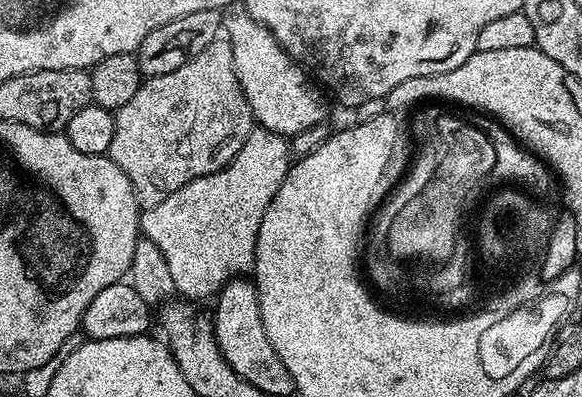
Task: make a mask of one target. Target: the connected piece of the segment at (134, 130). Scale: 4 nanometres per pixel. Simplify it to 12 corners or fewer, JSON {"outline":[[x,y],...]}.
{"outline":[[224,35],[115,110],[107,156],[144,209],[254,128]]}

